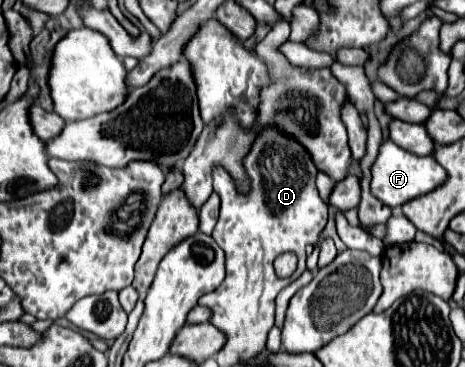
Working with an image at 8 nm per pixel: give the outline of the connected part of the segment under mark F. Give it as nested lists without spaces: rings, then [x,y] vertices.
[[[391,140],[383,142],[383,146],[379,150],[379,156],[377,156],[377,160],[371,168],[371,176],[373,176],[371,192],[391,208],[401,206],[407,200],[419,198],[423,194],[429,194],[429,192],[437,190],[439,186],[443,186],[445,180],[447,180],[447,172],[443,170],[443,166],[439,166],[439,162],[433,156],[429,156],[429,158],[415,156],[415,154],[399,148]]]

